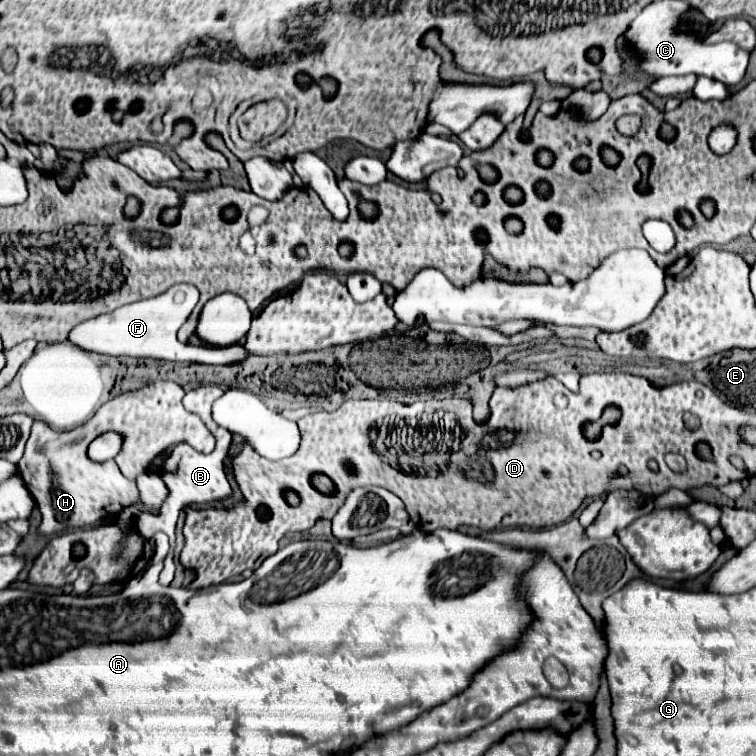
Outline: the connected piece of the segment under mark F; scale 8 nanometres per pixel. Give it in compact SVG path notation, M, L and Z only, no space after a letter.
M173 285L163 295L143 299L137 303L129 303L111 313L105 313L105 315L79 323L69 333L69 341L85 351L113 355L113 357L125 355L125 357L149 357L149 359L179 361L177 329L187 320L196 306L199 296L200 293L194 285Z

